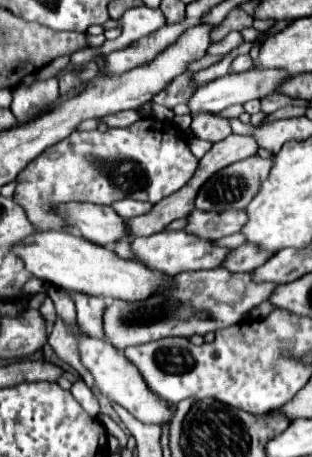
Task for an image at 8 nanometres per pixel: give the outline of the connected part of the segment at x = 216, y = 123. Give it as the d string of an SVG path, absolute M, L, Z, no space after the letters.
M198 111L192 115L192 131L200 139L208 139L212 143L226 139L232 129L230 129L230 119L220 117L216 113L204 113Z

